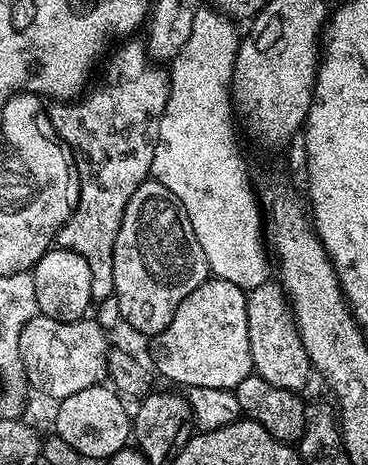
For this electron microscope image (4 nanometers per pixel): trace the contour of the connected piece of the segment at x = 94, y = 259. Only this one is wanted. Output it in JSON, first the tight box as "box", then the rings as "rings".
{"box":[48,42,169,301],"rings":[[[122,42],[121,48],[113,56],[108,56],[109,64],[101,80],[98,83],[96,80],[84,94],[72,101],[54,102],[53,107],[48,108],[51,125],[71,156],[75,179],[79,184],[75,191],[73,211],[69,214],[69,220],[62,225],[55,243],[71,253],[79,253],[79,257],[87,261],[87,266],[91,268],[91,293],[97,301],[114,296],[115,237],[119,237],[119,225],[123,225],[123,213],[127,213],[127,201],[131,201],[131,193],[135,193],[135,189],[139,189],[139,185],[150,178],[152,158],[155,156],[156,142],[159,141],[160,121],[169,95],[168,70],[149,58],[144,42],[133,42]]]}

